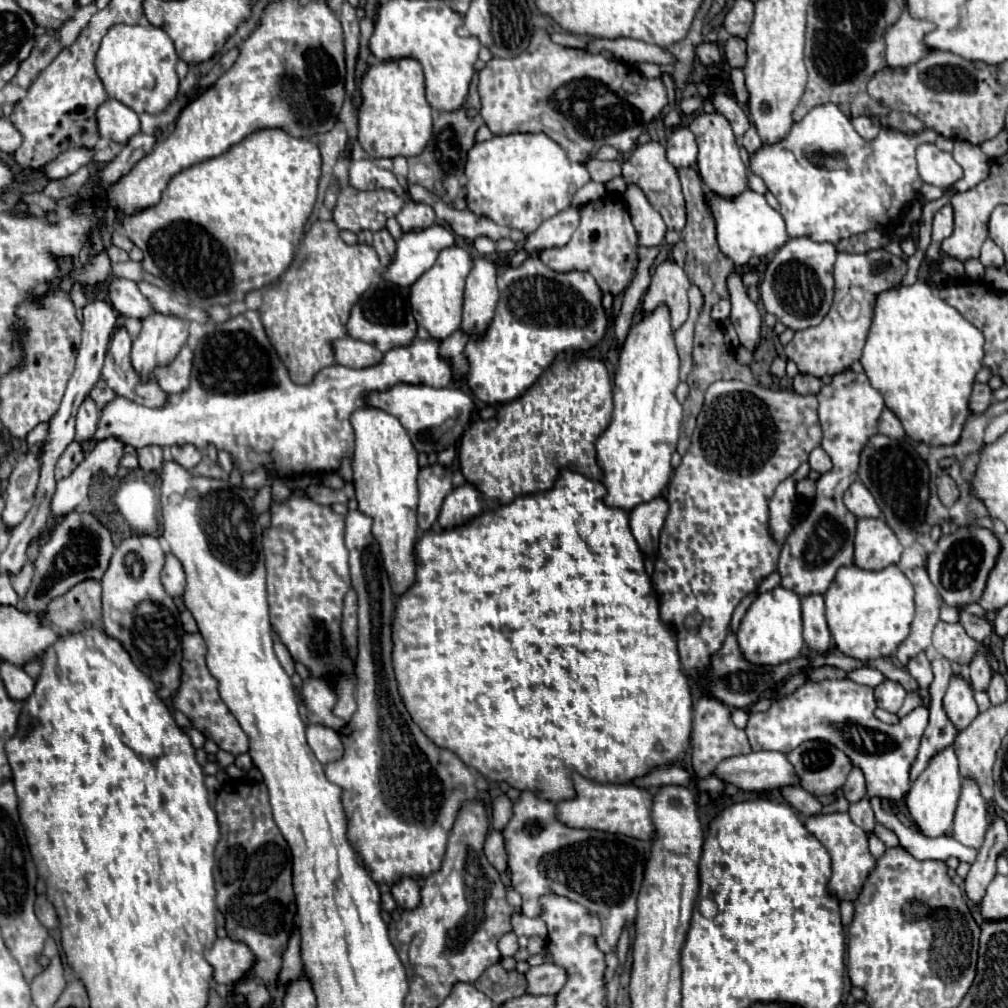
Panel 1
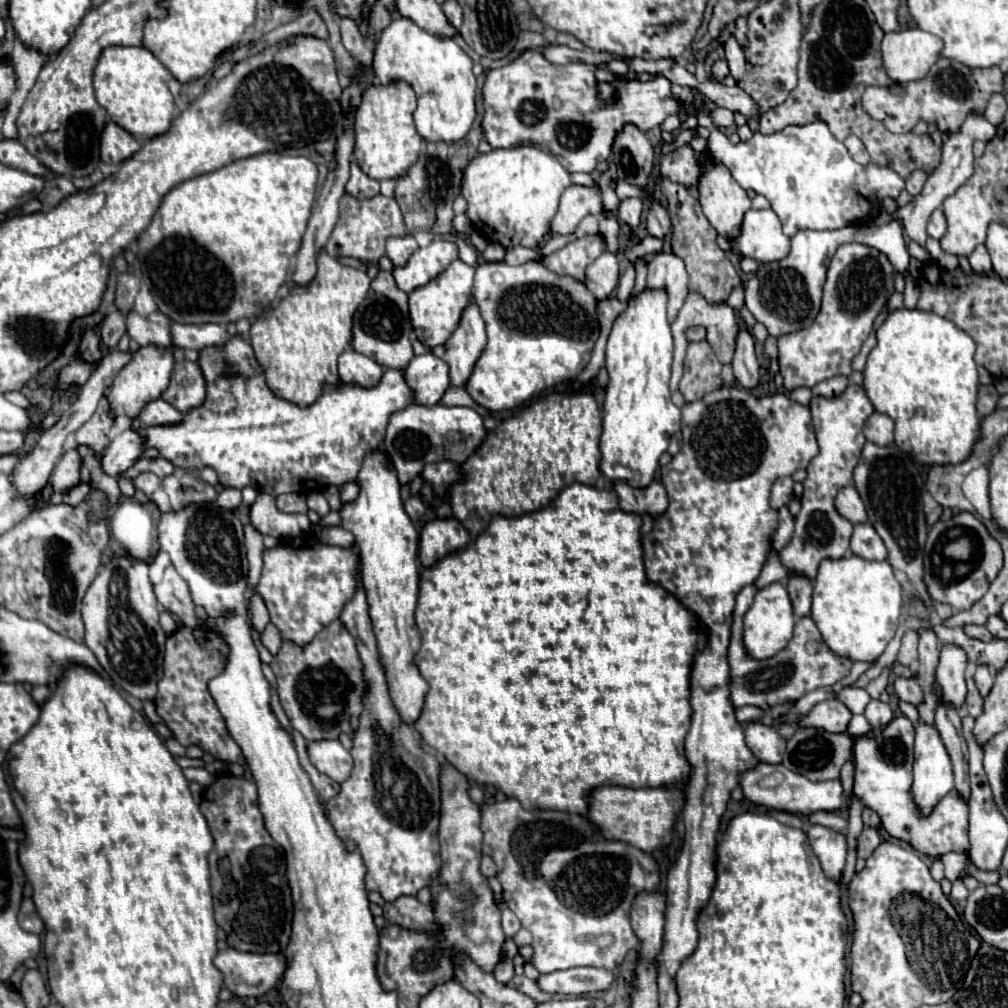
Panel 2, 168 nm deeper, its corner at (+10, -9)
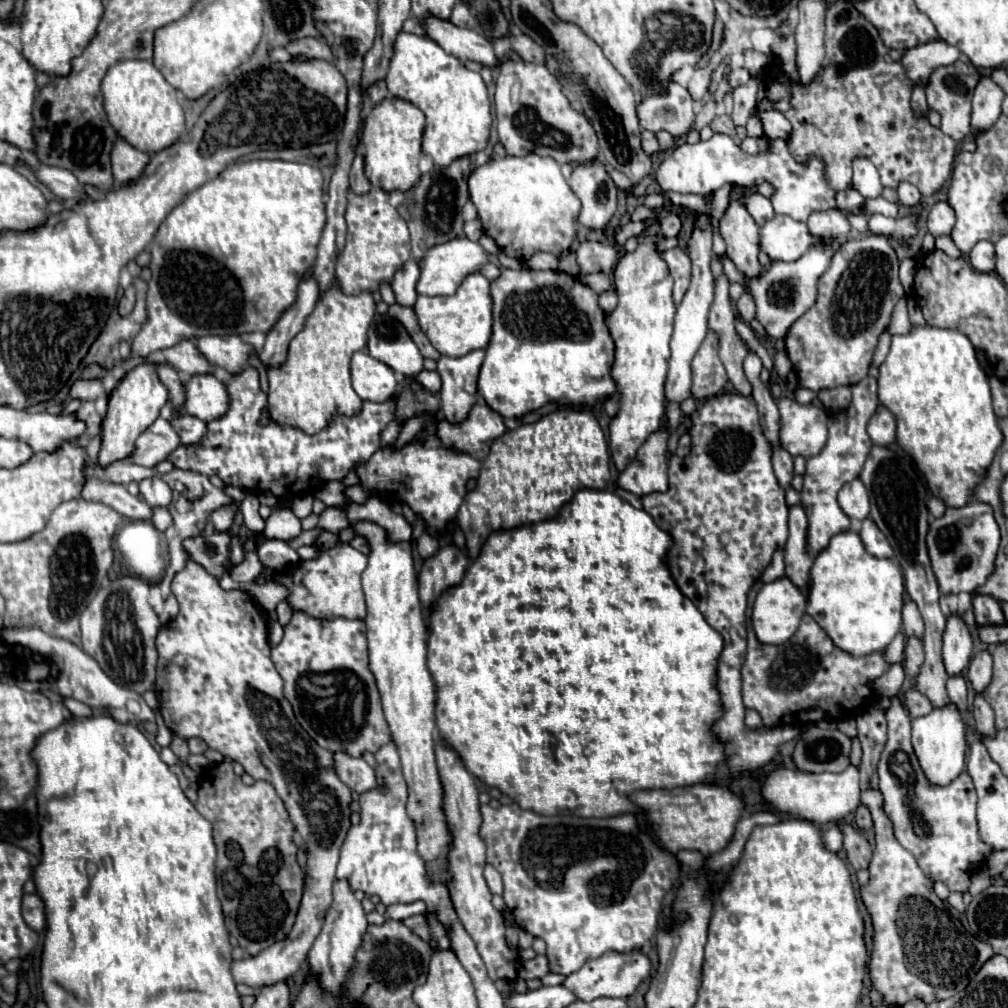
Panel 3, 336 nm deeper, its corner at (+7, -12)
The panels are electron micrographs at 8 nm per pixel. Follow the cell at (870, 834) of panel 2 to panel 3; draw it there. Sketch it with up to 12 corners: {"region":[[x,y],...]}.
{"region":[[840,822],[846,858],[854,870],[868,868],[872,846],[850,824]]}

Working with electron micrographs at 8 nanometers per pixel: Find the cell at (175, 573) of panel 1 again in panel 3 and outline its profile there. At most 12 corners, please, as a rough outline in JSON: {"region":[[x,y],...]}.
{"region":[[188,560],[156,638],[160,714],[270,782],[302,836],[296,974],[332,902],[350,788],[296,722],[266,612]]}

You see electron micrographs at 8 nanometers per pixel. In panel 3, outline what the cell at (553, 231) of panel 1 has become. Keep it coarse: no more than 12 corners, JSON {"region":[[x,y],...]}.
{"region":[[598,160],[576,164],[568,184],[582,202],[576,218],[604,228],[618,192]]}

